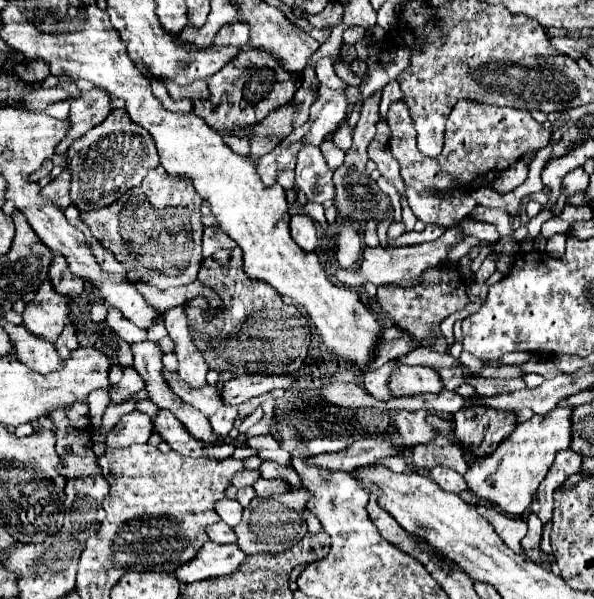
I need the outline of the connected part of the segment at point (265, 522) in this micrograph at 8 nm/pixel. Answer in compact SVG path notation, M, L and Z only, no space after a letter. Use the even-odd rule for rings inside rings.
M304 486L296 488L292 492L286 492L286 494L276 494L276 498L268 498L268 500L254 498L244 508L244 516L242 516L240 524L234 526L234 532L238 536L236 544L246 554L260 554L260 552L278 554L278 552L292 548L296 542L300 542L308 534L308 524L304 520L304 510L306 510L308 498L312 498L312 494L308 494L308 490L304 490ZM274 544L280 548L272 548Z

